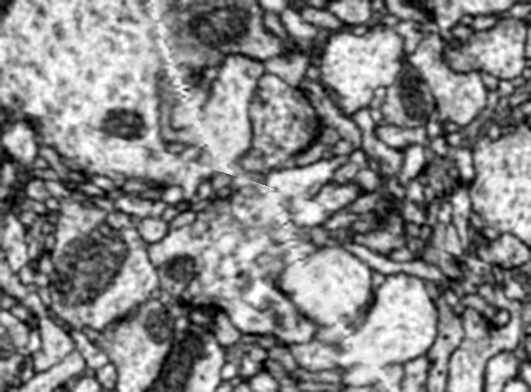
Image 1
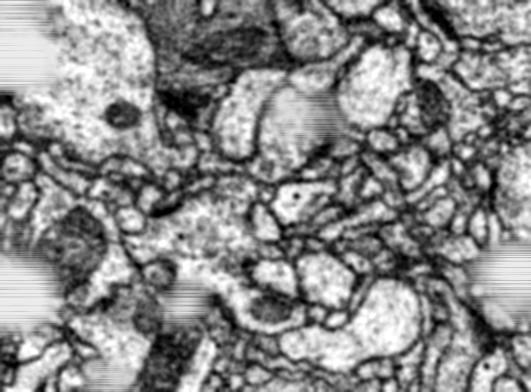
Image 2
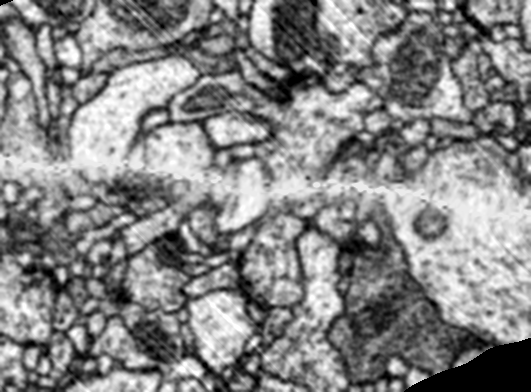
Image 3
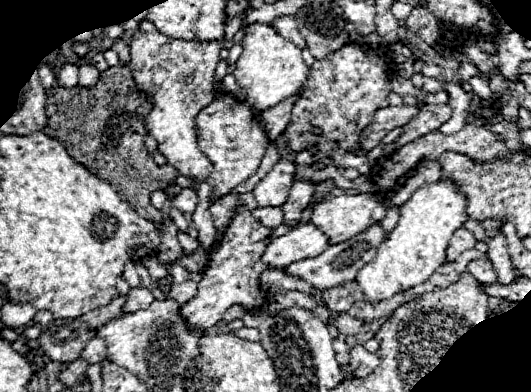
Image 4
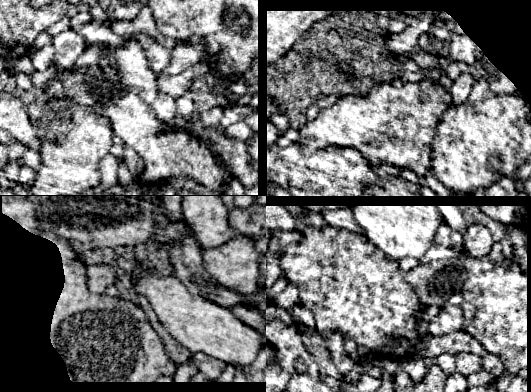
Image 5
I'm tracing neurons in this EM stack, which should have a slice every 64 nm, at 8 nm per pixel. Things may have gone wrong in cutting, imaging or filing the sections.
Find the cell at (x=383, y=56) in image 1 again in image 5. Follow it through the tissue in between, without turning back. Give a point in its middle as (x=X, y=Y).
(x=398, y=223)

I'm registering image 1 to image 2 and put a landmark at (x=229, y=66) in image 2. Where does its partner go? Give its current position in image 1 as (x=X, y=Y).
(x=214, y=47)

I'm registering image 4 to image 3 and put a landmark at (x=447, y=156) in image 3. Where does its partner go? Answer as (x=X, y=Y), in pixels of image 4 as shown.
(x=106, y=286)

